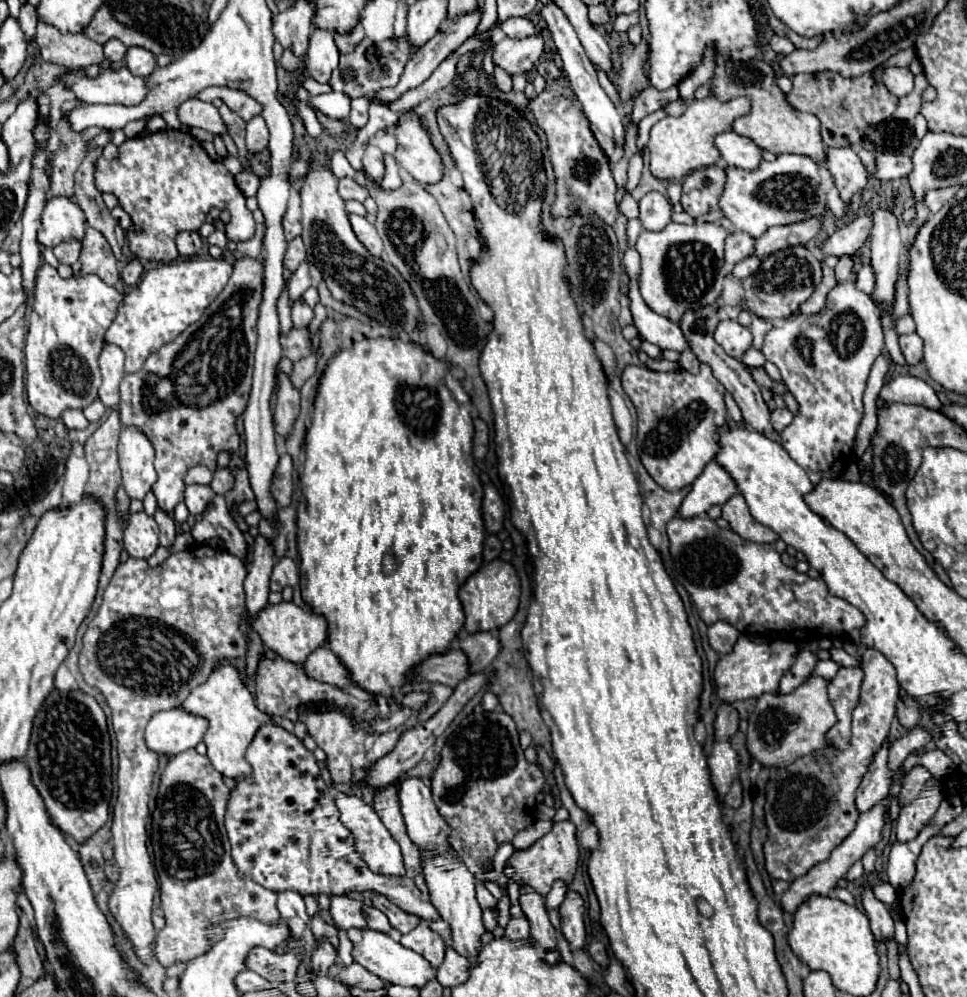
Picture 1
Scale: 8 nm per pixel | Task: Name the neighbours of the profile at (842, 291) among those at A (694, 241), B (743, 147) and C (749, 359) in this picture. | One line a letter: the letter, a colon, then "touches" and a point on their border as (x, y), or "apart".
A: apart
B: apart
C: touches (763, 355)

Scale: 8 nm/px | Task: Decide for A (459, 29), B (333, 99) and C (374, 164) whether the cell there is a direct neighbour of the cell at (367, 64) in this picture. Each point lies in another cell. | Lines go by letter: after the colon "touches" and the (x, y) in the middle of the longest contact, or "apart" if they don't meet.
A: touches (401, 74)
B: touches (344, 92)
C: apart

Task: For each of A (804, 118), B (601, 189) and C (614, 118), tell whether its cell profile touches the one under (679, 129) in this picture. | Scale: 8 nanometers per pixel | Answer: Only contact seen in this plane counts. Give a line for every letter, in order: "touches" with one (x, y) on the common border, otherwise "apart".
A: touches (734, 99)
B: apart
C: apart

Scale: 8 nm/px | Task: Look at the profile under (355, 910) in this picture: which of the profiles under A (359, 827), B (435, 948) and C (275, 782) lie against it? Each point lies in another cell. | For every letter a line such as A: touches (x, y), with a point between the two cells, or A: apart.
A: apart
B: apart
C: touches (340, 894)

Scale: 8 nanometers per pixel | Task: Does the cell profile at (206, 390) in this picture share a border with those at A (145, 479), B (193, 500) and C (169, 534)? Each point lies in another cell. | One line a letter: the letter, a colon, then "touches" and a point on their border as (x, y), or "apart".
A: touches (153, 449)
B: touches (183, 492)
C: touches (163, 510)

